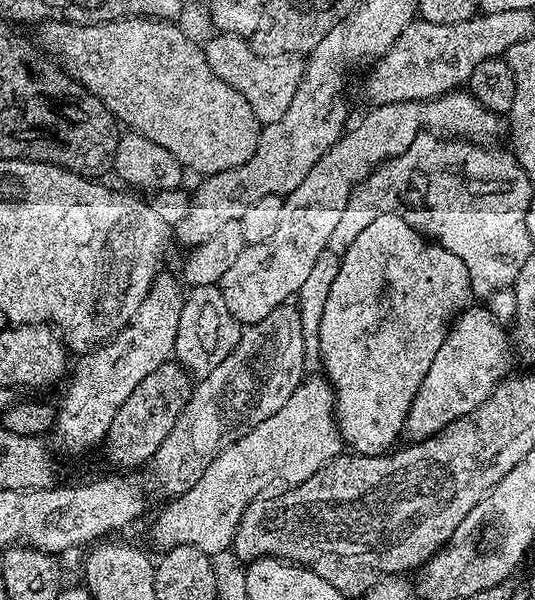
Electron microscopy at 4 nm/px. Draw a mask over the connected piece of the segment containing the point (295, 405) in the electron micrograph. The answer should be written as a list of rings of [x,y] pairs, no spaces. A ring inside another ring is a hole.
[[[317,374],[317,376],[312,376],[313,375],[310,375],[308,378],[302,380],[301,385],[295,390],[295,394],[291,394],[291,398],[287,398],[287,402],[283,402],[283,406],[279,406],[279,410],[275,410],[275,414],[271,414],[271,418],[263,418],[263,422],[259,422],[259,426],[255,426],[250,432],[244,432],[238,440],[222,448],[221,451],[201,469],[201,476],[193,483],[191,490],[187,490],[182,496],[172,497],[172,499],[166,503],[169,505],[153,520],[153,540],[158,544],[158,549],[164,550],[166,548],[174,548],[175,546],[195,546],[199,550],[206,552],[211,558],[217,558],[220,552],[228,553],[233,546],[235,530],[239,526],[239,522],[243,518],[243,514],[252,500],[258,499],[262,494],[268,493],[270,489],[272,489],[269,488],[272,484],[281,484],[277,486],[301,484],[307,478],[311,478],[311,474],[315,474],[324,464],[342,455],[343,441],[341,439],[341,431],[337,429],[337,417],[333,410],[333,389],[330,388],[329,381],[325,379],[324,375]]]

